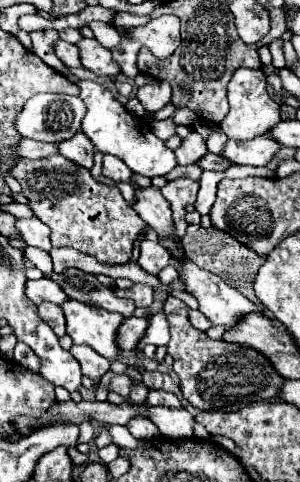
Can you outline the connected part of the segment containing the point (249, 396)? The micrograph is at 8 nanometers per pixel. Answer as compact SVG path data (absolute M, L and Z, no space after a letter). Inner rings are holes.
M168 296L164 304L164 314L170 324L170 344L168 354L174 356L174 372L180 378L180 390L182 396L198 410L218 410L226 404L248 404L256 400L270 400L276 398L280 392L280 386L284 382L282 376L278 376L268 360L252 348L228 344L224 340L210 340L204 332L196 330L188 320L188 306Z

